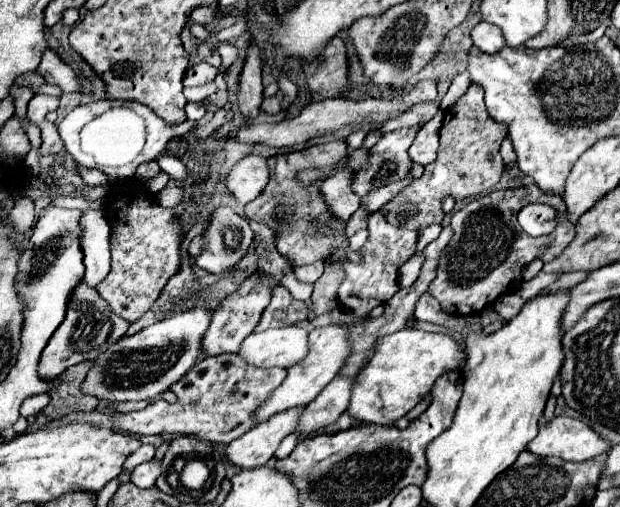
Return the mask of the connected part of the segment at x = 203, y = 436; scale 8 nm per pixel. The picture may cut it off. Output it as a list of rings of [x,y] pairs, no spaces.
[[[224,353],[216,357],[206,357],[200,363],[196,363],[178,383],[172,385],[172,391],[176,393],[176,403],[166,403],[164,399],[152,401],[146,409],[124,413],[124,415],[108,415],[102,411],[92,413],[74,413],[64,417],[62,421],[74,421],[84,419],[90,423],[96,423],[100,427],[114,427],[136,435],[194,435],[200,441],[210,443],[232,443],[234,439],[248,433],[252,427],[256,427],[256,411],[262,407],[264,399],[272,395],[276,387],[286,379],[286,369],[280,367],[252,367],[250,363],[244,363],[240,355],[236,353]]]

